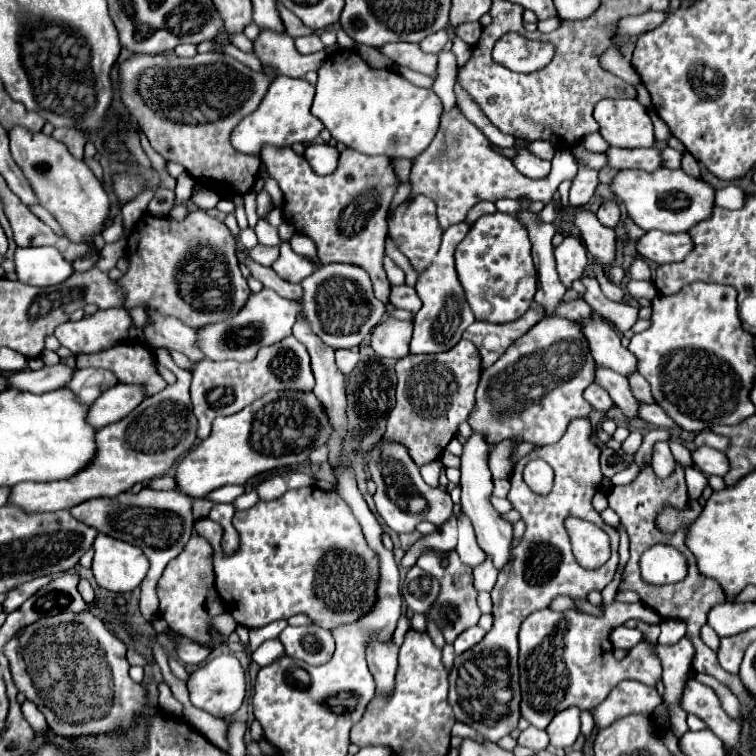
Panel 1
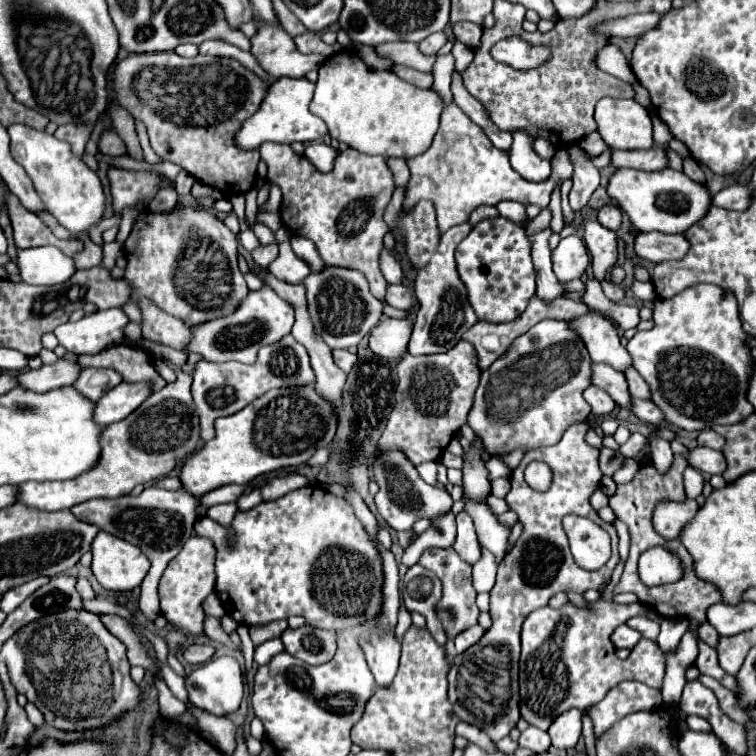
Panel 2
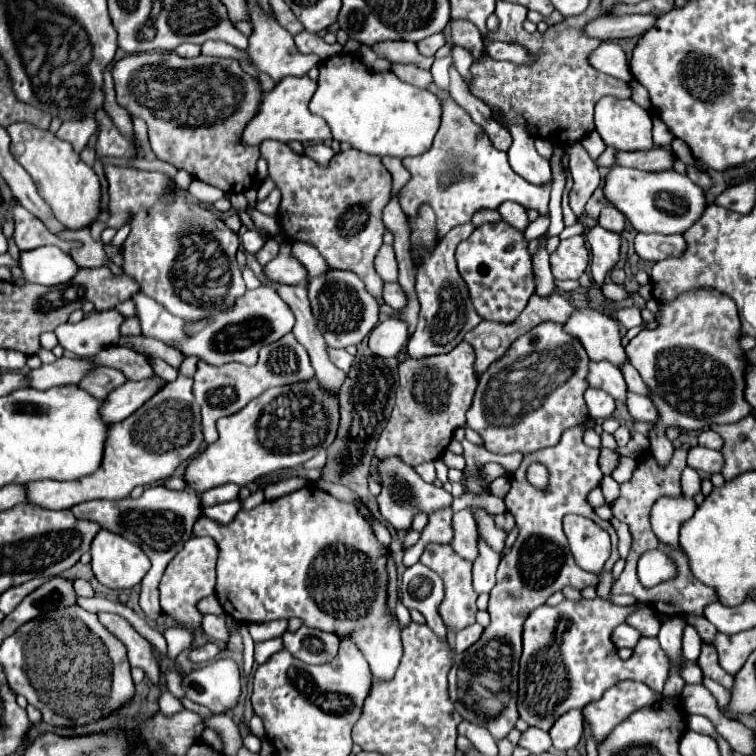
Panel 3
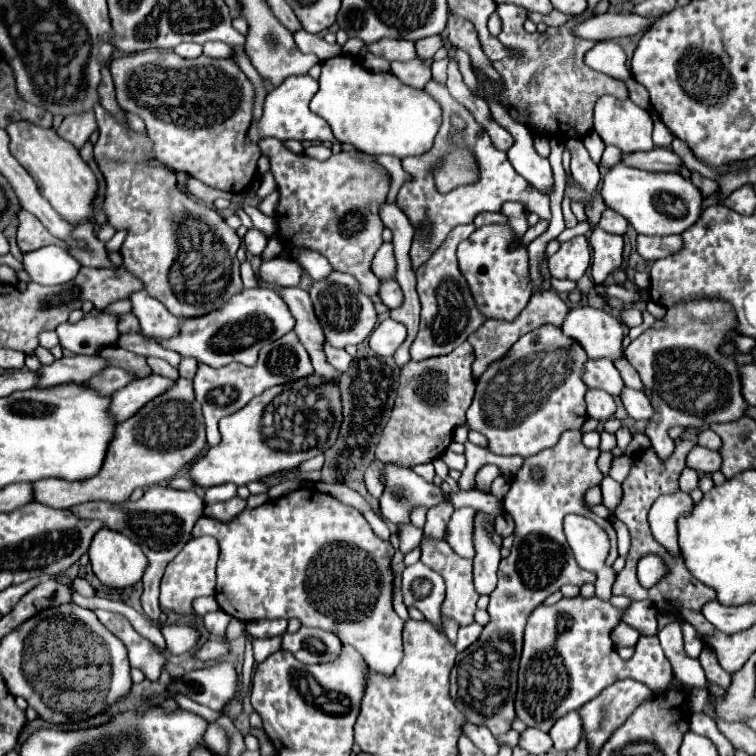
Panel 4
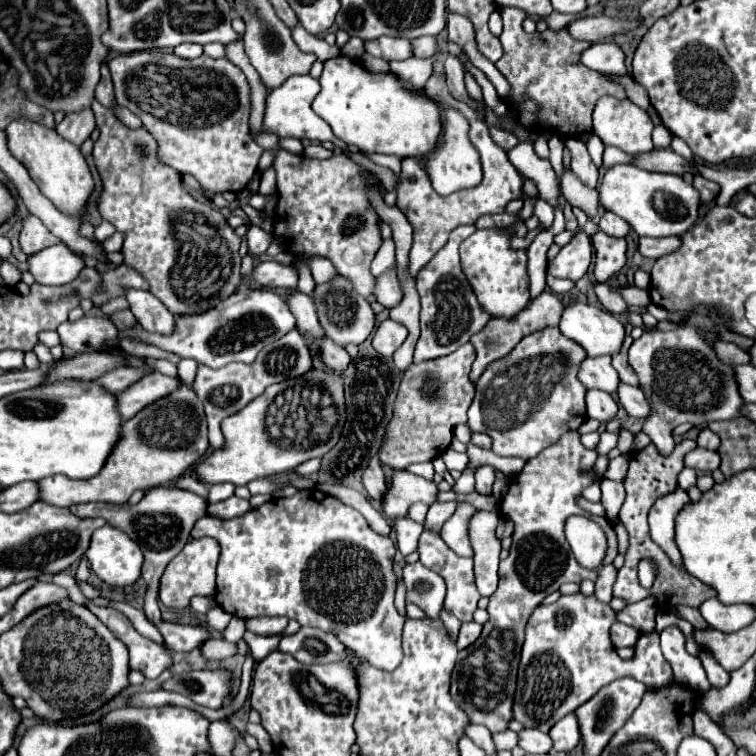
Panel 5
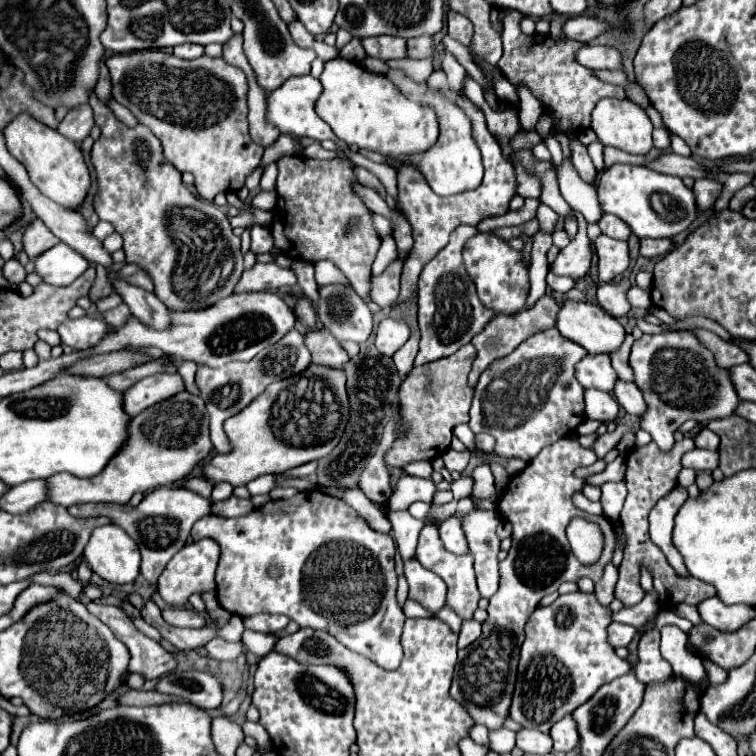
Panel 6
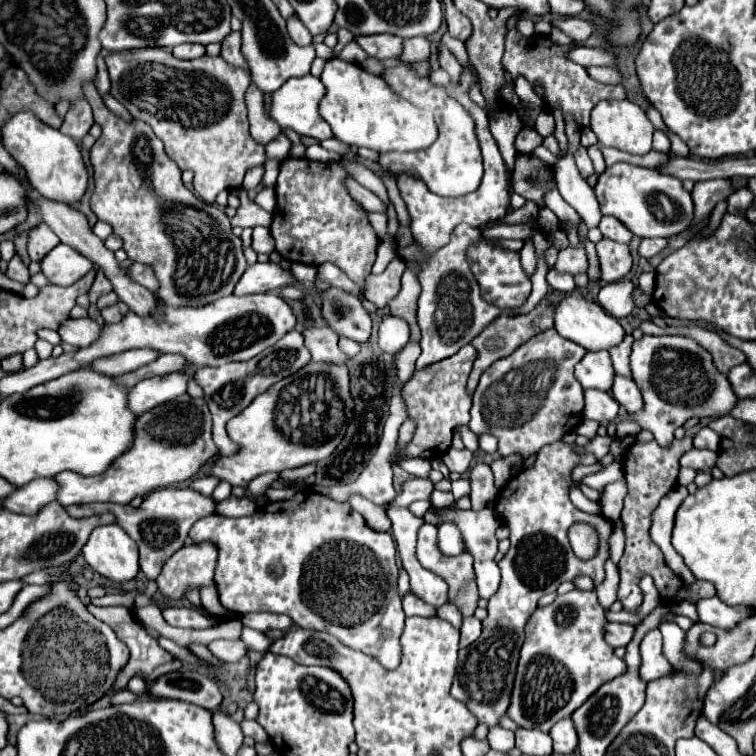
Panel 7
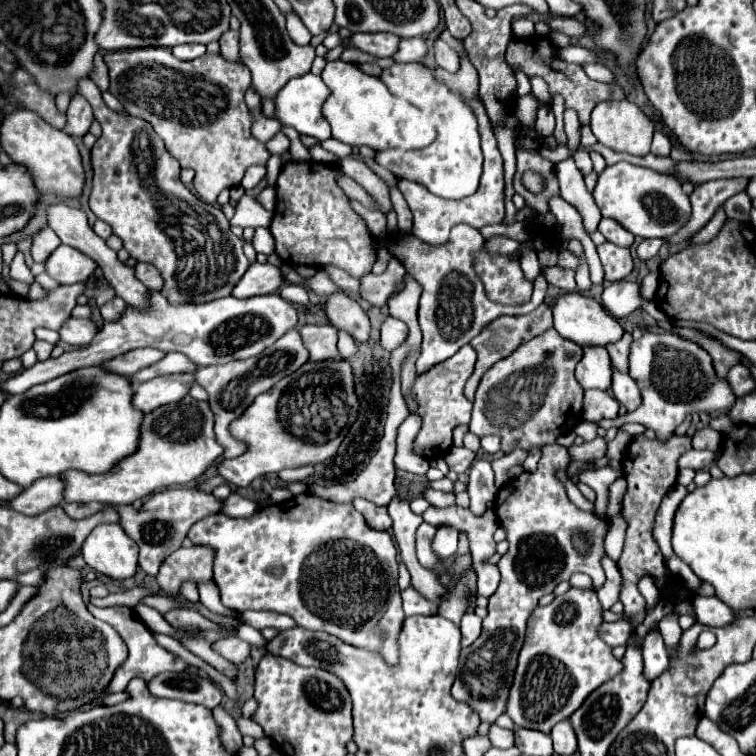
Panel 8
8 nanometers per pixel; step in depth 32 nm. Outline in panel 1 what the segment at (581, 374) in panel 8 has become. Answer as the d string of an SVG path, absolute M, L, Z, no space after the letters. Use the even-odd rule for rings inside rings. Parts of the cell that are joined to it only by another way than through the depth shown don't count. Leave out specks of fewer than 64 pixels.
M596 366L596 376L594 376L594 382L598 386L602 386L610 398L614 400L614 404L628 416L628 418L638 417L638 401L632 392L630 392L630 386L628 386L628 378L606 368L606 366Z

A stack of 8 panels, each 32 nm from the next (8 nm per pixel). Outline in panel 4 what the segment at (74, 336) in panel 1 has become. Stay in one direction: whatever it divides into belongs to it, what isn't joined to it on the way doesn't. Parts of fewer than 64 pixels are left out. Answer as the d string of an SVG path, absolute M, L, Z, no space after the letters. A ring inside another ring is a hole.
M98 314L98 316L84 316L76 324L64 322L56 328L60 346L74 352L74 354L98 354L106 346L114 346L118 342L118 318L114 314Z

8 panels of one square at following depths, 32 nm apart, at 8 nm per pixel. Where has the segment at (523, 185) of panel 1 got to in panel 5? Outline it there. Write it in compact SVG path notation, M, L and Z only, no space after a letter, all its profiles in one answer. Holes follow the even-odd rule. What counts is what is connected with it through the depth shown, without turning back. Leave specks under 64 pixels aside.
M432 74L430 80L426 82L426 90L430 96L440 98L444 104L458 108L470 122L470 138L472 144L478 148L480 158L482 158L482 168L484 168L484 178L482 182L472 188L472 190L462 190L450 196L440 196L432 190L432 184L428 182L428 176L424 174L424 168L420 166L420 162L416 158L406 158L402 160L402 174L400 174L400 184L398 184L398 208L404 212L404 216L408 218L408 222L414 228L414 244L410 250L410 260L408 260L408 274L412 278L418 276L420 268L440 250L440 246L444 246L448 242L448 234L460 226L460 224L476 224L476 220L484 214L502 214L506 204L514 198L524 198L520 194L522 188L522 178L516 172L516 168L510 164L506 152L492 140L488 126L484 122L484 118L480 118L480 114L468 106L466 102L456 100L446 86L446 78L440 74ZM537 195L534 200L534 215L538 217L540 224L544 230L548 230L552 226L552 220L554 220L554 210L550 204L546 204L544 200L540 200L540 196Z

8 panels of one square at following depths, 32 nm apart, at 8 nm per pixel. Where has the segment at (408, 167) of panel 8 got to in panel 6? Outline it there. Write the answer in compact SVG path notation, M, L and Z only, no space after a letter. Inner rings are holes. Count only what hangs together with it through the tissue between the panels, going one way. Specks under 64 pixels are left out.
M388 70L386 78L412 102L418 102L420 106L428 106L436 112L438 124L440 124L440 136L438 142L428 148L426 152L420 154L392 154L388 156L388 164L396 170L400 170L404 164L412 164L420 174L426 178L428 186L438 194L438 196L454 196L462 194L466 190L474 190L482 182L482 160L480 160L480 150L472 138L472 122L464 114L460 106L450 102L440 90L432 90L426 82L414 82L410 76L406 76L402 70Z

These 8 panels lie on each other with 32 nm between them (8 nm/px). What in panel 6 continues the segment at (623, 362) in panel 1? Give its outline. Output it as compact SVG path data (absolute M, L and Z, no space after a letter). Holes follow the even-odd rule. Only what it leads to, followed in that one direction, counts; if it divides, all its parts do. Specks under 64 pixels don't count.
M566 300L556 318L558 332L584 346L590 354L612 352L624 342L624 328L622 324L602 310L598 304Z

